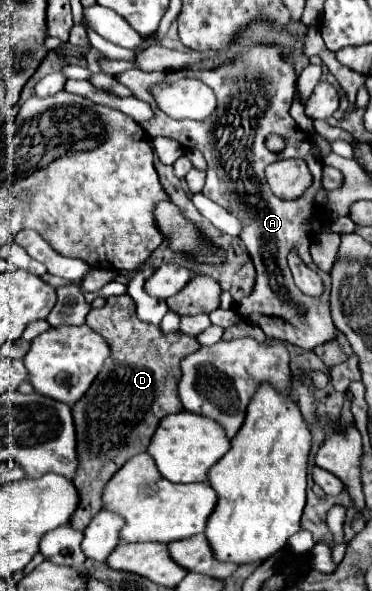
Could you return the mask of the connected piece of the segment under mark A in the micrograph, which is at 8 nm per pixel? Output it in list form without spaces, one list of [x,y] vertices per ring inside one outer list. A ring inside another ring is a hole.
[[[252,47],[244,57],[238,57],[234,63],[222,65],[218,69],[194,70],[192,68],[162,72],[145,72],[140,69],[130,69],[124,71],[120,77],[120,83],[126,85],[137,99],[146,101],[152,105],[156,115],[154,121],[144,125],[146,133],[150,137],[170,137],[176,139],[184,149],[198,149],[206,161],[208,161],[208,173],[206,173],[206,185],[202,193],[224,205],[228,211],[232,211],[244,225],[240,233],[240,241],[244,243],[246,251],[250,253],[254,267],[256,267],[256,285],[252,295],[242,299],[242,303],[236,305],[236,311],[254,321],[254,313],[262,313],[272,319],[282,319],[284,323],[296,327],[296,329],[282,329],[282,335],[274,335],[280,339],[286,339],[306,351],[312,351],[316,345],[328,343],[334,339],[334,323],[330,317],[330,275],[320,271],[308,253],[310,245],[310,235],[304,231],[304,223],[310,215],[318,213],[312,197],[316,191],[322,187],[322,163],[318,163],[312,153],[310,153],[310,139],[308,135],[296,125],[296,121],[290,117],[288,109],[292,103],[292,93],[294,93],[294,83],[296,75],[292,69],[292,61],[288,59],[286,51],[280,51],[276,47]],[[183,77],[197,78],[206,83],[208,87],[214,89],[218,97],[218,111],[216,117],[206,119],[206,121],[190,121],[190,119],[172,119],[156,106],[150,93],[152,84],[169,81],[174,82]],[[276,133],[282,135],[286,141],[284,151],[272,153],[266,149],[264,139],[266,135]],[[288,157],[298,157],[308,161],[310,173],[314,177],[314,183],[308,187],[308,191],[292,201],[276,197],[266,179],[264,179],[264,167],[274,163],[276,159],[288,159]],[[292,249],[300,249],[302,261],[314,269],[322,281],[324,281],[324,293],[320,297],[306,297],[292,281],[292,273],[288,269],[286,257]]]

